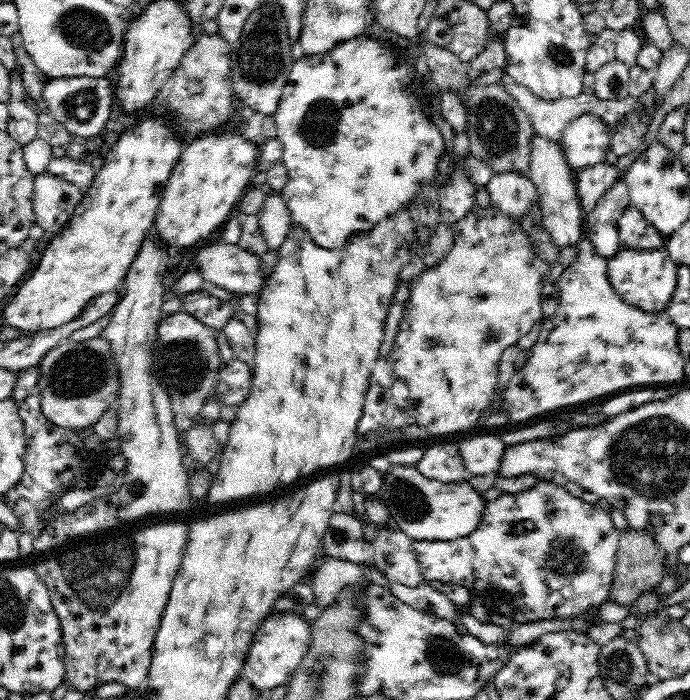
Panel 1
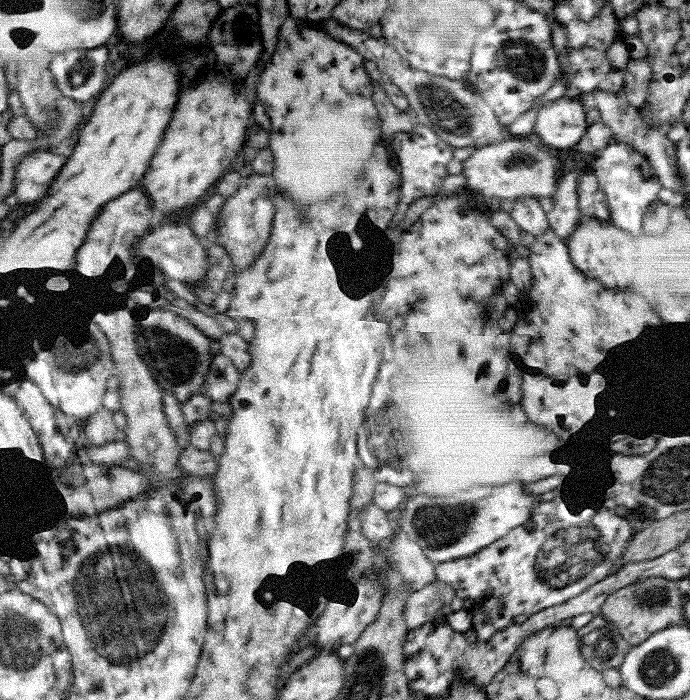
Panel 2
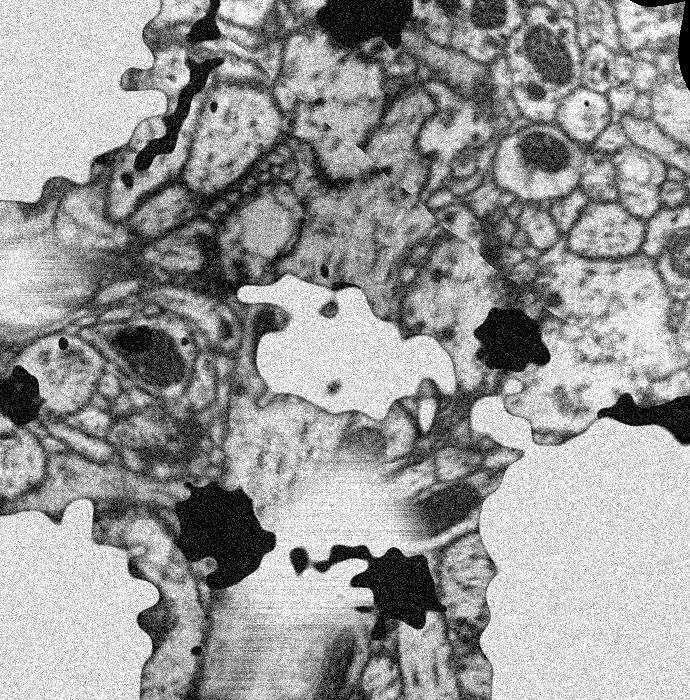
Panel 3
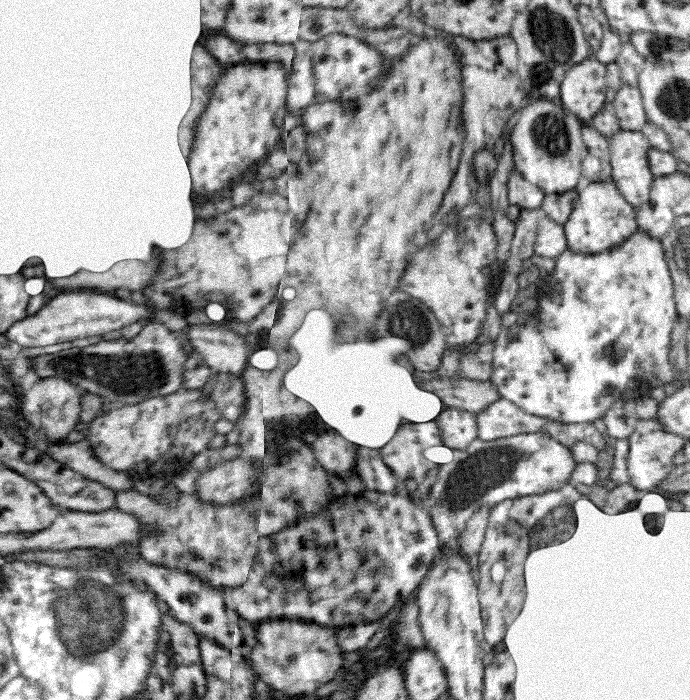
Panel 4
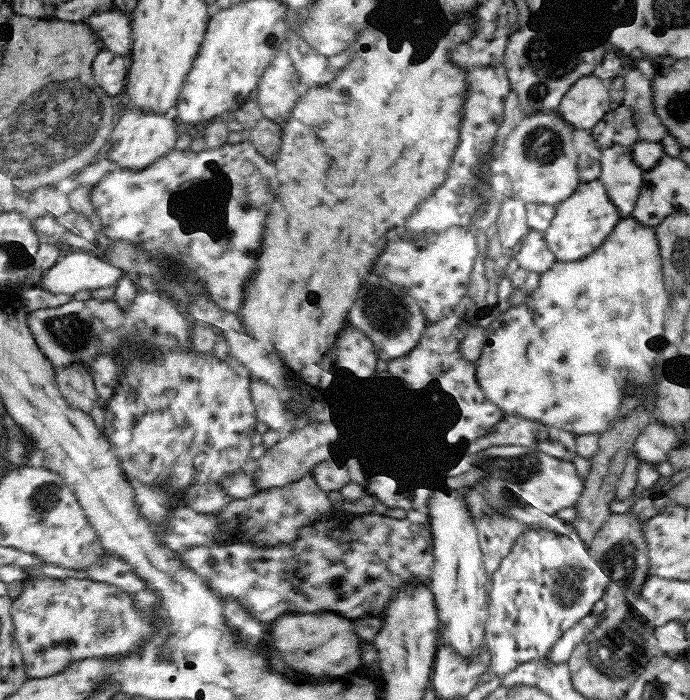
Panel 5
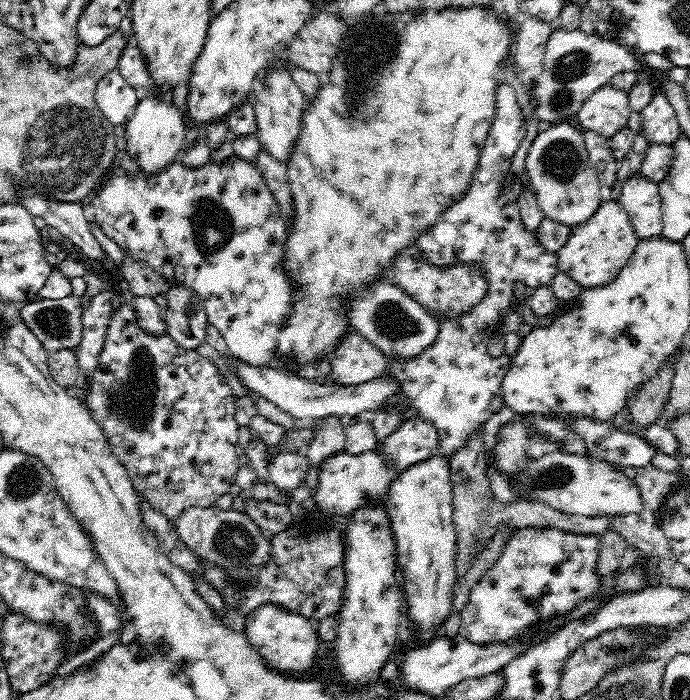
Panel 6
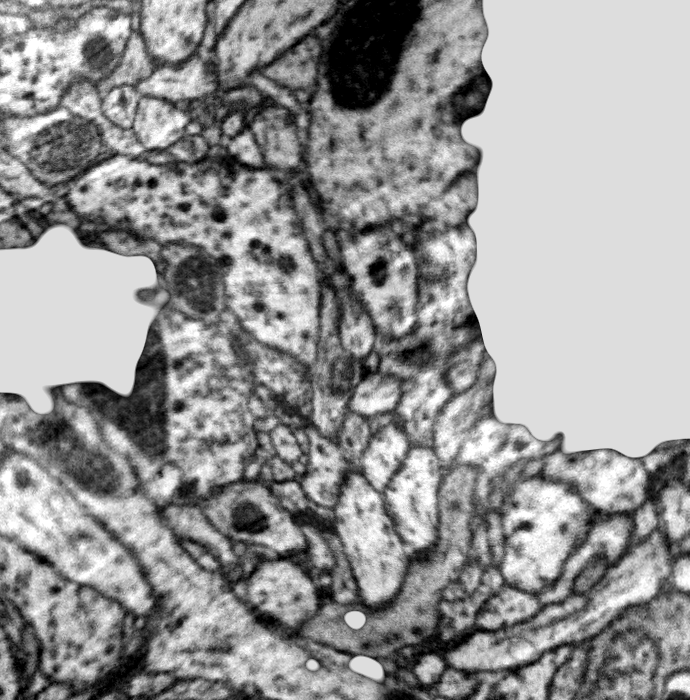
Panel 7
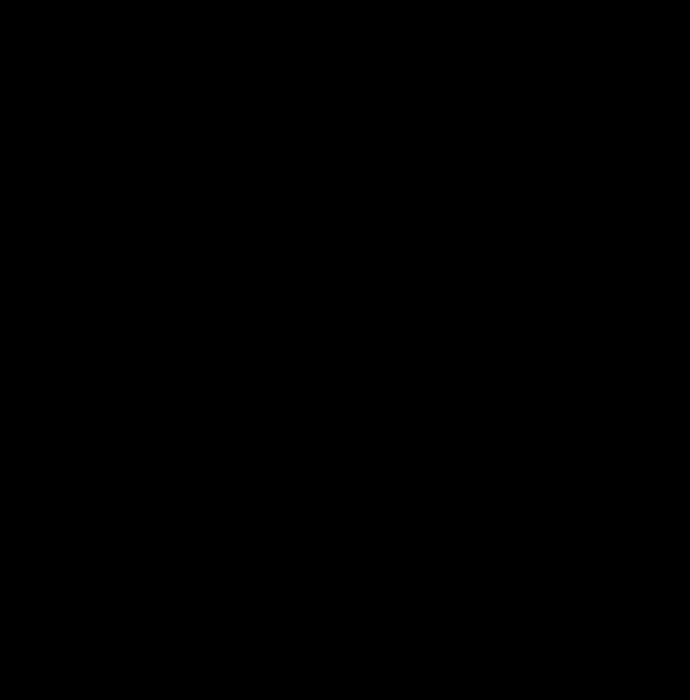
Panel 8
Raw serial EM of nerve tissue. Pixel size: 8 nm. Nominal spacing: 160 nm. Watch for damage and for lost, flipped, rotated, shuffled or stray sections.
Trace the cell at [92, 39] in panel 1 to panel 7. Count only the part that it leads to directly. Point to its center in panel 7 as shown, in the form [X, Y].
[192, 81]

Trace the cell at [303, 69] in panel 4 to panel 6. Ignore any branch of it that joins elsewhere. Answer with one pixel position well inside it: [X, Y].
[278, 111]

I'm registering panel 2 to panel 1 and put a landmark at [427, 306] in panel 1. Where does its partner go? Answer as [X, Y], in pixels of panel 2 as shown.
[408, 260]

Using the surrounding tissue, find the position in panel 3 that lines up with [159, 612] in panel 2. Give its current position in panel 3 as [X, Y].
[156, 611]

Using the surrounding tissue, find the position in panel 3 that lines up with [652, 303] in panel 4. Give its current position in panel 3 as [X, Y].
[647, 301]

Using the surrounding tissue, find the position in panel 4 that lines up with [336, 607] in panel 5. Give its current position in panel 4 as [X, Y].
[312, 604]

